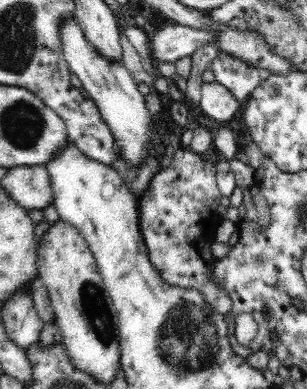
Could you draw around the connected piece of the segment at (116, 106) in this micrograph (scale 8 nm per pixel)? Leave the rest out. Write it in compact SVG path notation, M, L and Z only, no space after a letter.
M73 16L62 19L58 31L63 58L69 69L78 76L82 86L91 95L102 119L111 129L124 160L135 166L145 158L151 148L147 145L150 116L143 98L145 90L135 83L122 60L116 58L108 60L100 55Z

